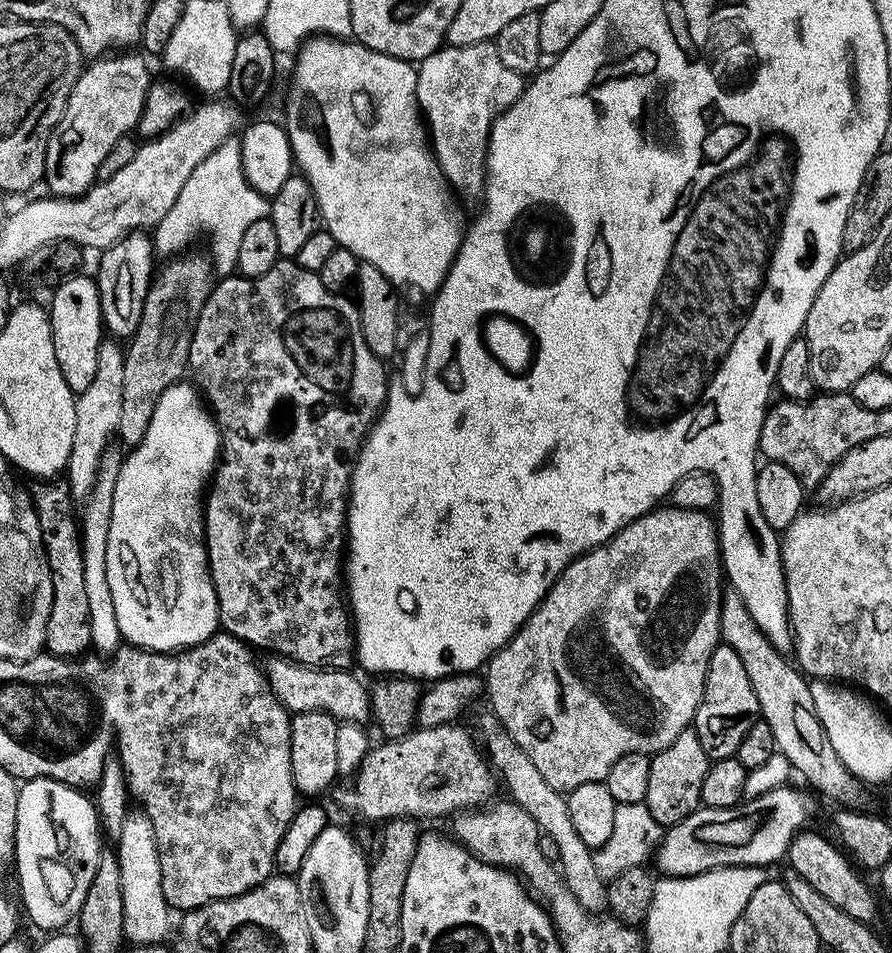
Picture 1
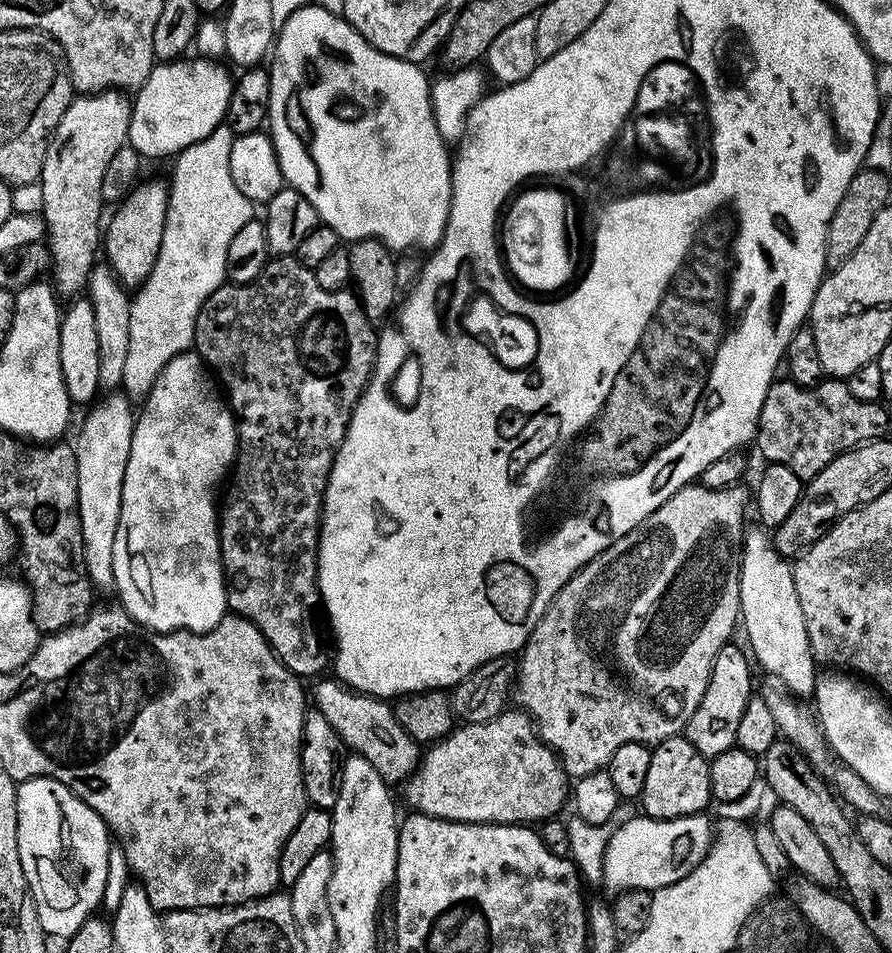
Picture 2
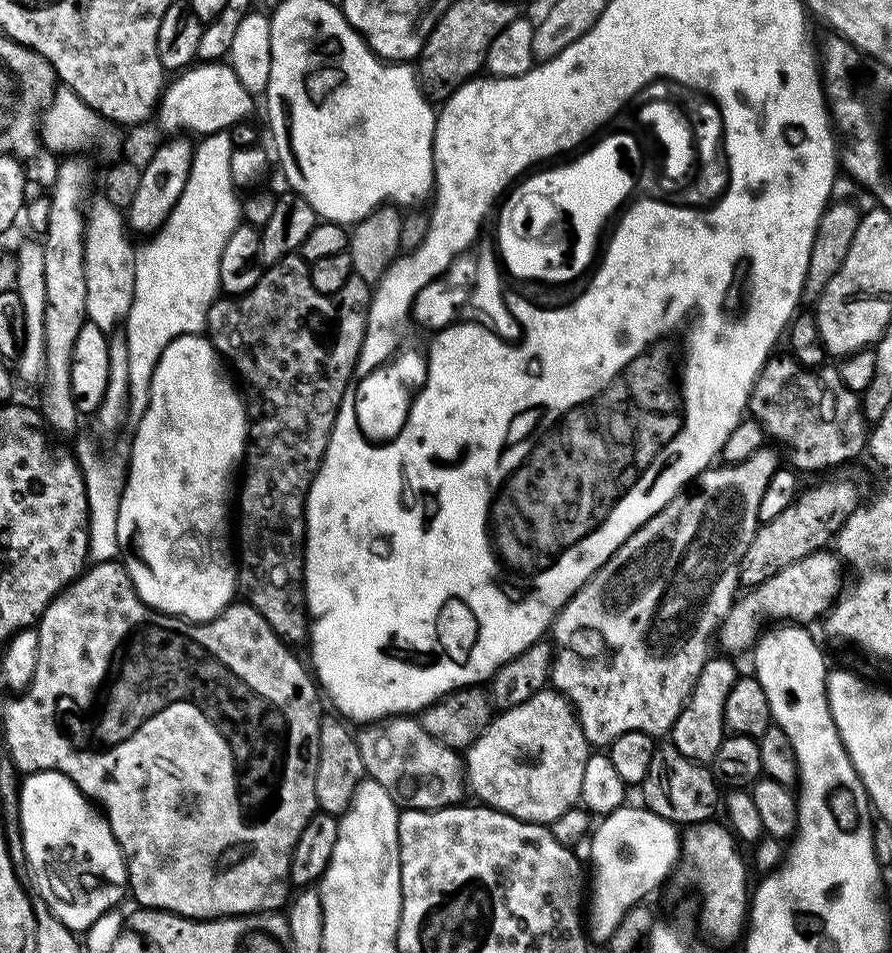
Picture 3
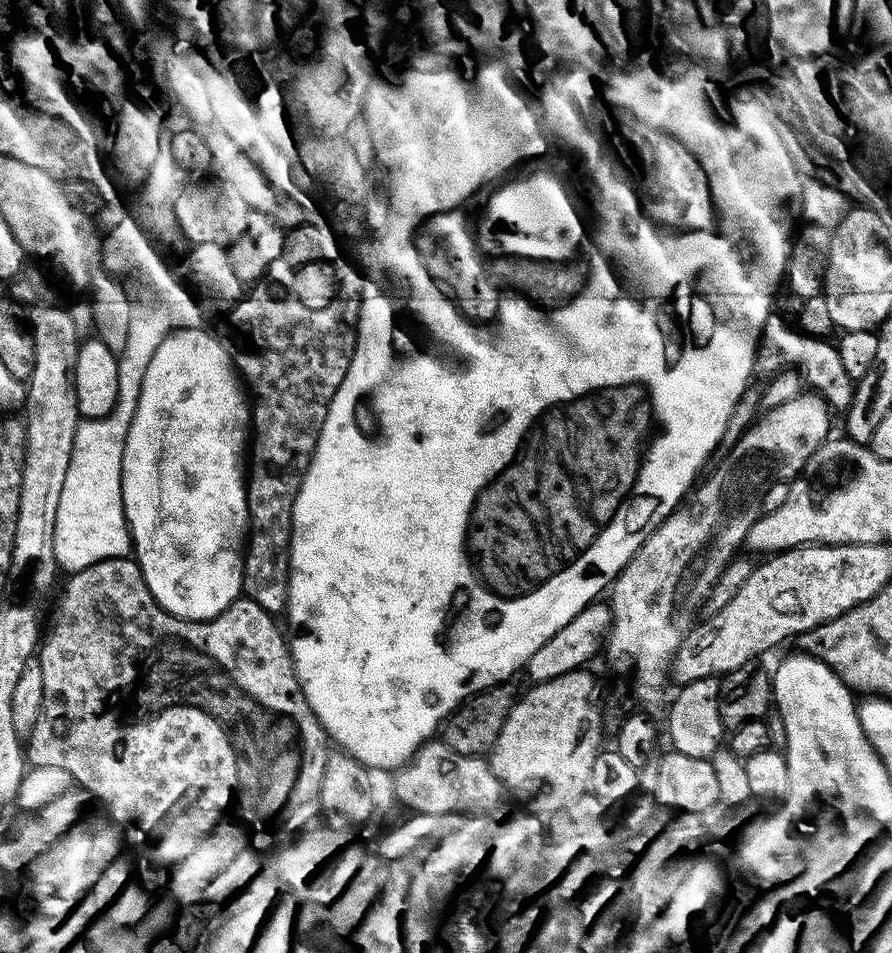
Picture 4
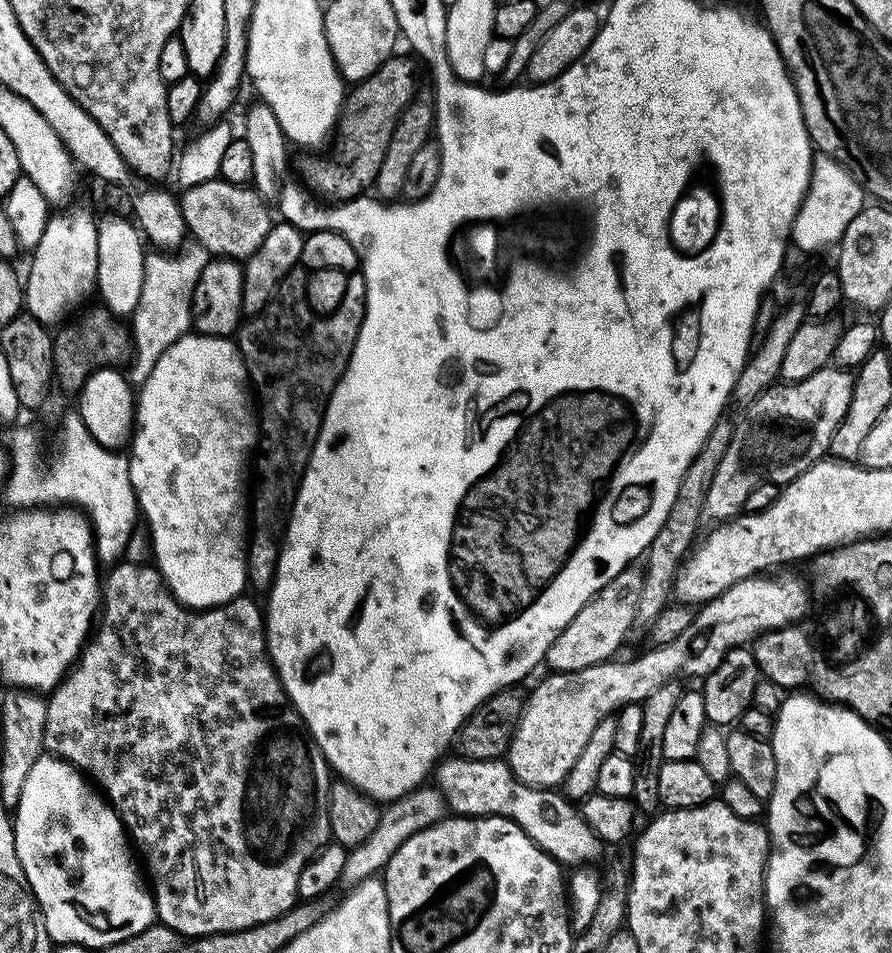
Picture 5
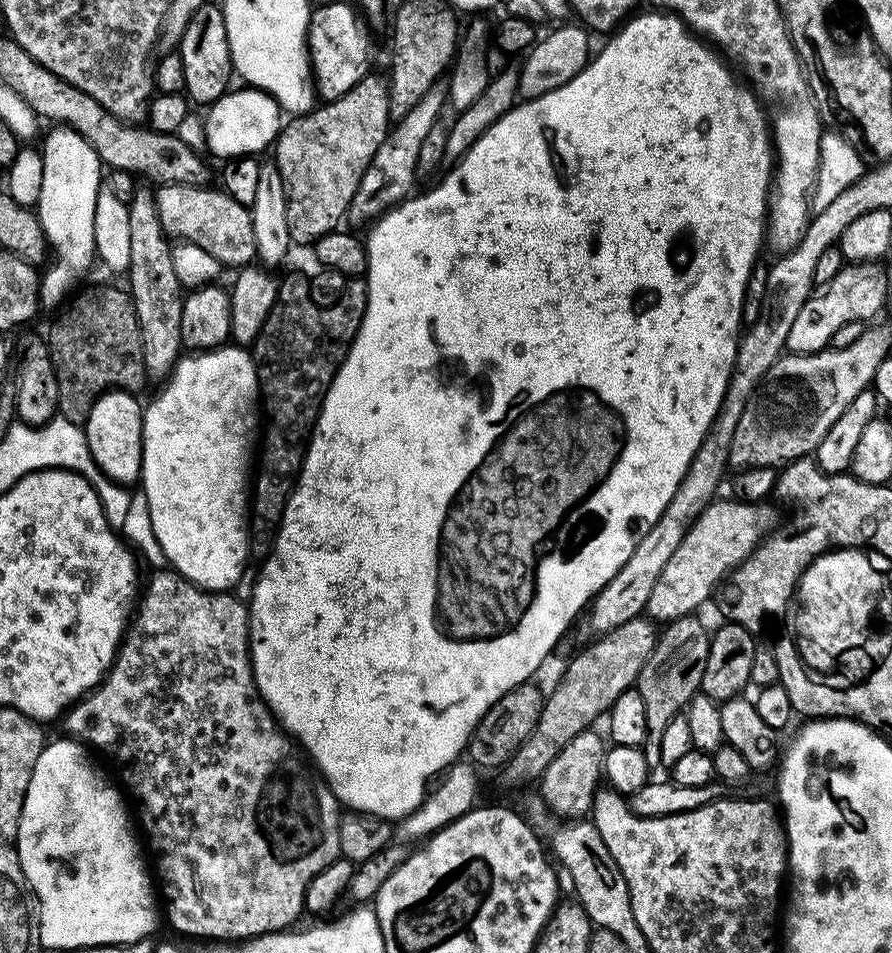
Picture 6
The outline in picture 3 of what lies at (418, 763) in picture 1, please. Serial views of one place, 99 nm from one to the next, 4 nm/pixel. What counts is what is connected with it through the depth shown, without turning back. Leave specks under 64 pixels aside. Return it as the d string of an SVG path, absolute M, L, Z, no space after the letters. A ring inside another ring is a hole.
M541 690L535 692L529 700L522 702L513 708L505 708L499 714L493 715L492 719L484 727L484 732L480 737L466 749L468 756L468 774L466 773L466 788L469 793L473 792L477 796L479 803L485 808L492 808L495 812L505 812L508 816L513 816L523 820L526 824L543 824L545 826L555 825L555 820L560 820L572 807L580 804L580 795L582 794L582 774L586 770L586 762L591 753L591 745L576 719L576 713L572 703L566 699L561 692L555 690Z

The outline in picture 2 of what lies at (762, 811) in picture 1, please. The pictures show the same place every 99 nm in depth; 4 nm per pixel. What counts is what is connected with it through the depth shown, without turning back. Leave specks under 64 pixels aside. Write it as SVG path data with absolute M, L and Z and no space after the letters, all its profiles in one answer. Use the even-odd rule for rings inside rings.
M636 814L624 823L617 823L611 829L611 836L605 848L603 887L616 888L617 893L630 890L646 890L653 893L657 888L665 888L686 878L686 874L690 874L703 862L704 855L712 846L714 824L706 817L707 815L697 814L673 820L653 820L650 816Z

